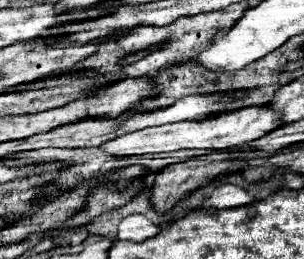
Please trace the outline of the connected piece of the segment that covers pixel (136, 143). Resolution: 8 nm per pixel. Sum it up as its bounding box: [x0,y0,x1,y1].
[99,107,283,157]

